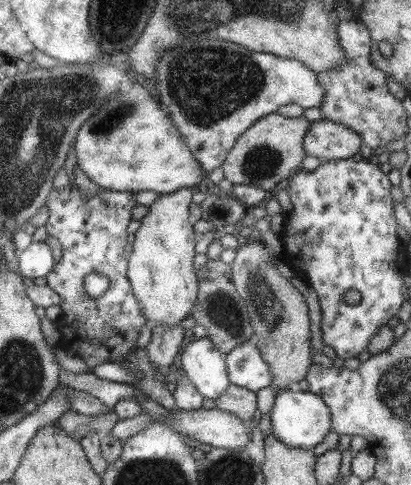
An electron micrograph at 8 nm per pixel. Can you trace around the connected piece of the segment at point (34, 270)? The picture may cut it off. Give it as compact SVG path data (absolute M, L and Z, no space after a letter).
M32 241L24 252L18 252L18 267L21 274L28 278L44 278L55 266L48 243Z

